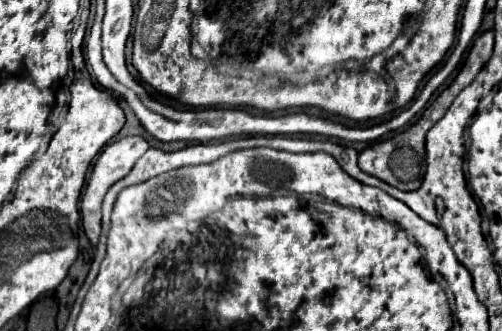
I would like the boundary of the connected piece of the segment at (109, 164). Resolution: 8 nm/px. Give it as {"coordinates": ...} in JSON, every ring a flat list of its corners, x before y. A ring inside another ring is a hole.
{"coordinates":[[128,136,128,138,122,138,122,140,118,140,118,142,108,144,108,146,102,150,102,154,98,156,98,160,96,160,96,164,94,164,94,170,92,170,92,178,90,178,88,186,86,186,86,192,84,192,84,198,82,198,82,204,80,204,82,218,84,218,84,232,86,232,86,236,88,236,88,240,90,240,92,244,98,242,100,232,102,232,102,210,100,210,100,208,102,208,102,200,104,200,108,188,110,188,114,182,118,182,120,178,124,178,124,176,134,168,136,160,138,160,146,150,148,150,148,142,146,142,144,138,140,138,140,136]]}

